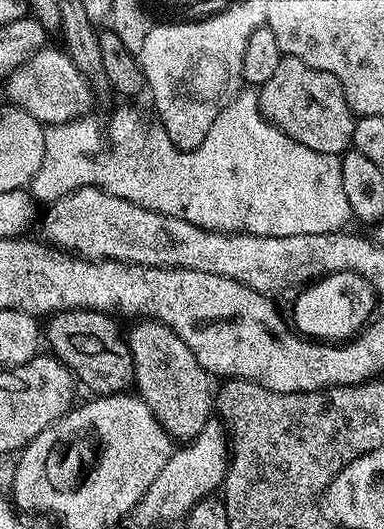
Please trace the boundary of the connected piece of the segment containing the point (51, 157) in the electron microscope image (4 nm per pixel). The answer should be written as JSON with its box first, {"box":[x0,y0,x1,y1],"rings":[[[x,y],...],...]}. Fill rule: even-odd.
{"box":[28,88,351,236],"rings":[[[243,88],[232,101],[226,105],[224,112],[216,116],[212,128],[208,128],[208,136],[196,148],[182,150],[171,140],[168,132],[162,127],[161,122],[145,118],[138,110],[130,106],[122,106],[110,118],[106,130],[98,126],[90,126],[91,119],[83,116],[73,118],[71,122],[60,122],[45,127],[44,136],[44,164],[40,166],[40,172],[36,172],[33,182],[28,190],[39,203],[49,204],[57,198],[62,198],[68,192],[79,190],[85,186],[95,186],[112,196],[120,196],[132,204],[140,204],[140,208],[148,208],[152,212],[160,212],[164,216],[176,216],[180,220],[188,220],[188,224],[196,224],[205,230],[221,230],[224,234],[255,234],[256,236],[296,236],[297,234],[323,234],[324,232],[338,232],[343,229],[346,221],[351,221],[350,205],[348,196],[344,196],[344,180],[342,179],[342,160],[337,154],[325,154],[316,152],[312,148],[304,148],[296,140],[292,140],[279,126],[273,126],[270,121],[262,115],[262,109],[258,103],[258,90],[254,88]]]}

